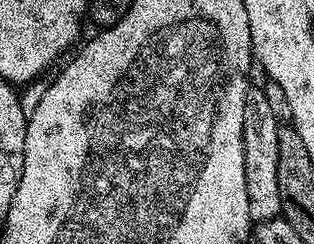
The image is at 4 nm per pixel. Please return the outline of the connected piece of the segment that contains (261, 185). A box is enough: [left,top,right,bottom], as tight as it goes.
[244,88,282,223]

